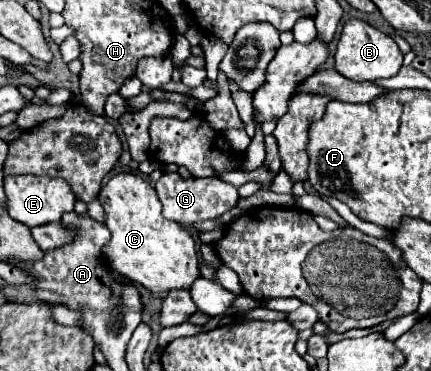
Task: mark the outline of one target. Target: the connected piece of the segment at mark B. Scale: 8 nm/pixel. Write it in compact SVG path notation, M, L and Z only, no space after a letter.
M350 19L342 29L342 37L334 53L334 69L342 77L348 77L352 81L376 81L384 77L394 77L402 67L402 59L404 55L400 53L392 37L380 33L360 19Z

